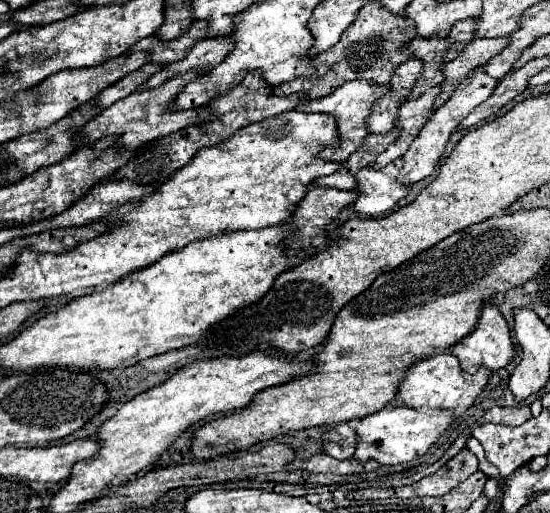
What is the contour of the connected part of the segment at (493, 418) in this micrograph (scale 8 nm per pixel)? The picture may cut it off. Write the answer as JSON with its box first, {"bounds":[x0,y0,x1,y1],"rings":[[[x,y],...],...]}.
{"bounds":[479,404,531,426],"rings":[[[521,404],[519,408],[489,408],[487,414],[483,414],[483,418],[479,420],[481,424],[489,422],[489,424],[507,424],[507,426],[521,426],[523,422],[527,422],[531,418],[531,410]]]}

